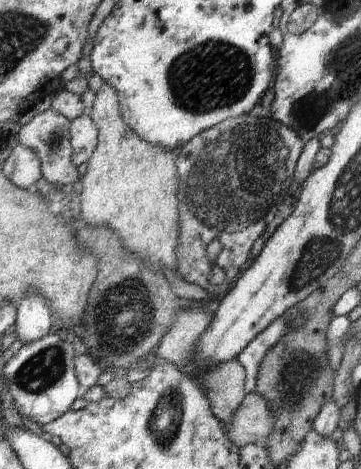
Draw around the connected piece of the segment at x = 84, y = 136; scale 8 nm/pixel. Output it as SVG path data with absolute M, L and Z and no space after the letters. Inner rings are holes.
M83 113L71 121L70 139L73 149L72 161L77 167L86 164L97 146L98 130L95 123Z

